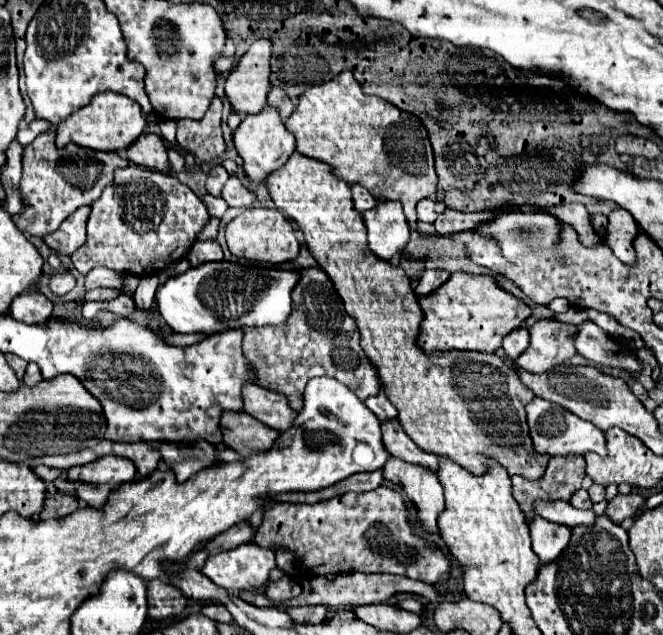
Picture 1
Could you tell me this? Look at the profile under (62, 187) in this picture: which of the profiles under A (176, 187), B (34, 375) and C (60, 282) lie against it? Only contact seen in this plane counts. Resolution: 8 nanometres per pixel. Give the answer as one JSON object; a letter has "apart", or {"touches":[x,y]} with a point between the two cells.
{"A":{"touches":[109,184]},"B":"apart","C":"apart"}

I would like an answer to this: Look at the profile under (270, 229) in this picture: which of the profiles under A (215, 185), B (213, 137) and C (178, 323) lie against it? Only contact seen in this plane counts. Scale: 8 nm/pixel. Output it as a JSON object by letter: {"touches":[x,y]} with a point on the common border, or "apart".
{"A":"apart","B":"apart","C":{"touches":[250,262]}}

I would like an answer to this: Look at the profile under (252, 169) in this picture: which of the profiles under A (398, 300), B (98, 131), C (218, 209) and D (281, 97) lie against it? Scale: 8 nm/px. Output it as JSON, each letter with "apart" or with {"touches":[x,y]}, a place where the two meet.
{"A":{"touches":[281,166]},"B":"apart","C":"apart","D":{"touches":[277,109]}}

